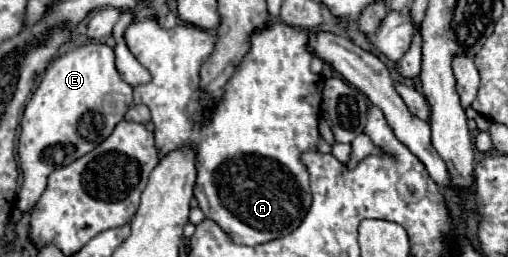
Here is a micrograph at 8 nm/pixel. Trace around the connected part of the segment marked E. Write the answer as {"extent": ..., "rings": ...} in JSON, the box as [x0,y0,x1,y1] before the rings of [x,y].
{"extent":[17,43,133,215],"rings":[[[85,43],[51,61],[21,119],[17,153],[23,185],[17,195],[17,209],[23,215],[39,201],[49,173],[83,157],[111,135],[133,101],[131,93],[131,85],[127,85],[115,69],[113,49],[105,43]]]}

